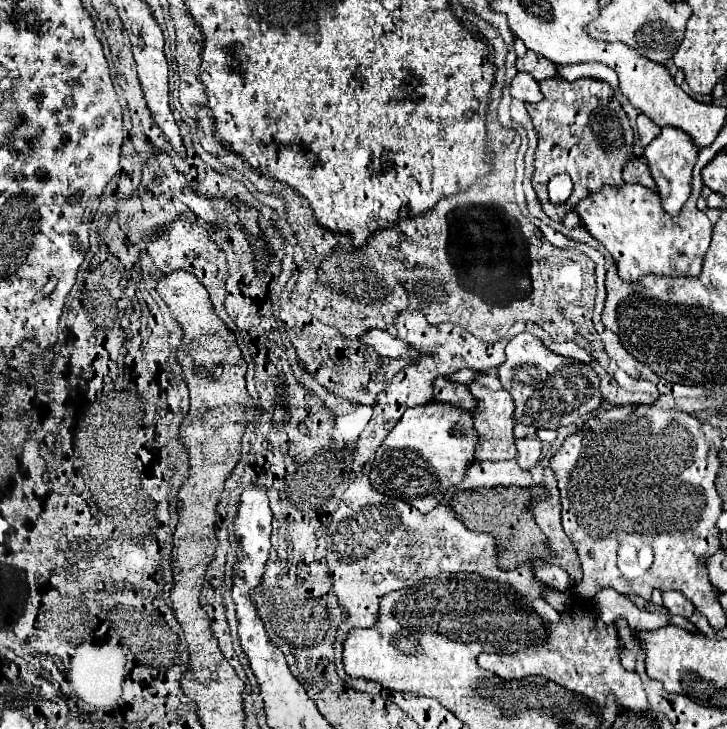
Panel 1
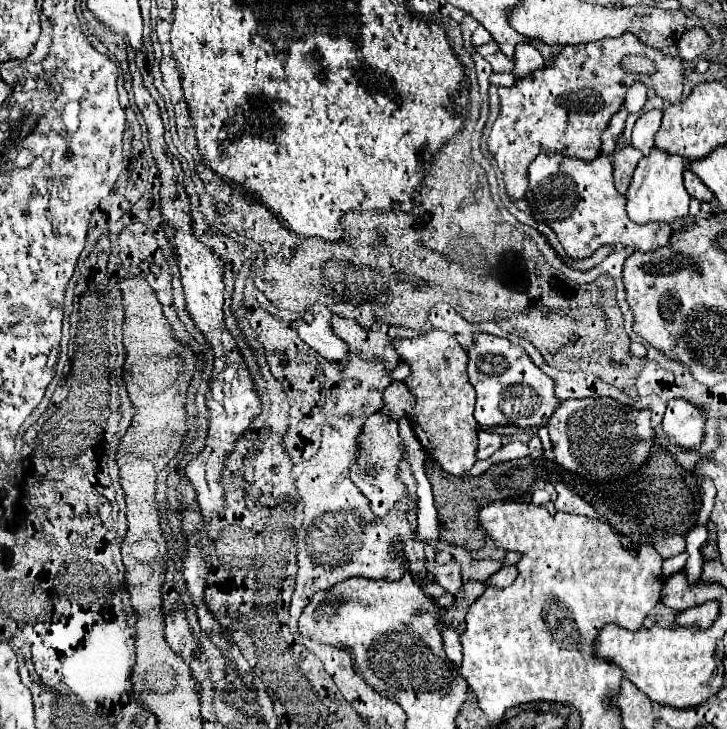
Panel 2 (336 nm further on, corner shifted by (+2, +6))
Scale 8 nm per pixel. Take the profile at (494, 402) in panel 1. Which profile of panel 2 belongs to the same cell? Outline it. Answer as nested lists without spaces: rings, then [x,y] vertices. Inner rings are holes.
[[[430,330],[416,338],[396,338],[390,344],[398,352],[400,360],[410,366],[410,376],[404,380],[404,384],[414,394],[416,406],[410,410],[408,420],[410,420],[422,448],[448,474],[454,474],[454,476],[466,474],[472,468],[472,464],[476,462],[476,434],[478,434],[476,420],[472,416],[476,394],[474,394],[474,388],[470,386],[468,374],[466,374],[466,362],[468,362],[466,350],[450,334],[446,334],[442,330]]]

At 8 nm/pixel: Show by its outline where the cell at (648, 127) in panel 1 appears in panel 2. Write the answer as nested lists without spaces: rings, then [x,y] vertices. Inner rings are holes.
[[[650,110],[636,120],[636,126],[632,132],[632,146],[638,148],[644,156],[654,146],[654,134],[658,132],[660,122],[662,122],[662,110]]]

